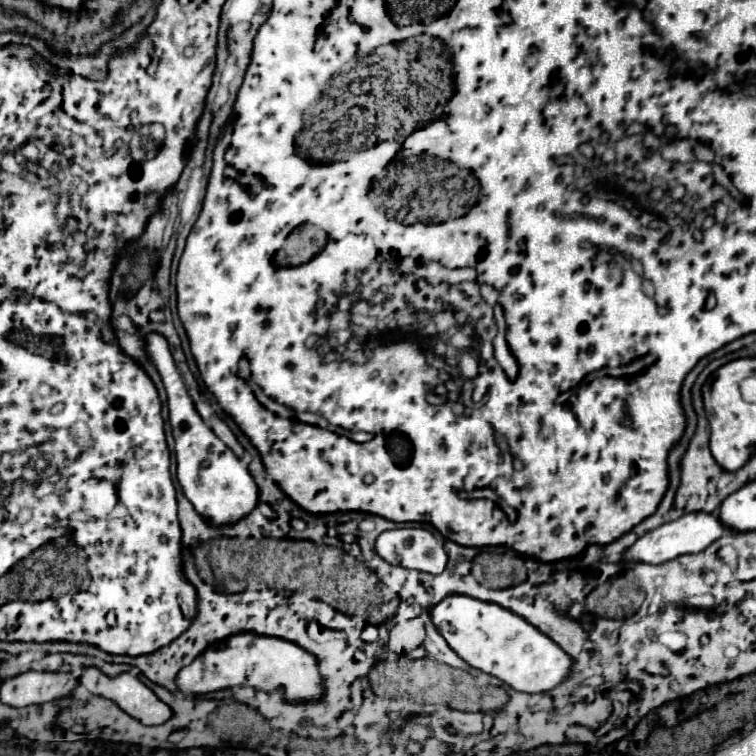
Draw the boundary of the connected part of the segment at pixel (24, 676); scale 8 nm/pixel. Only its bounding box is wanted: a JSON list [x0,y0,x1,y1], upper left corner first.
[5,671,77,707]

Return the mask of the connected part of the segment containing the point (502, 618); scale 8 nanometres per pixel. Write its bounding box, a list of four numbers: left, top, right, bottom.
[429,595,573,693]

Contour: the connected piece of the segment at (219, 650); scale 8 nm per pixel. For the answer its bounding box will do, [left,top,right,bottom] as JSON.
[176,633,323,701]

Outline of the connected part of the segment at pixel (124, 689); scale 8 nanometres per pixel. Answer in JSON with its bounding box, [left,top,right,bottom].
[79,667,173,725]

